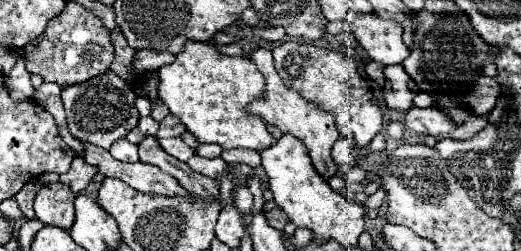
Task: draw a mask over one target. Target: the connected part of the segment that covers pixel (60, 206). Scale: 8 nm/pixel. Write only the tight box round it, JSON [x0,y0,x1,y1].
[35,184,75,230]

